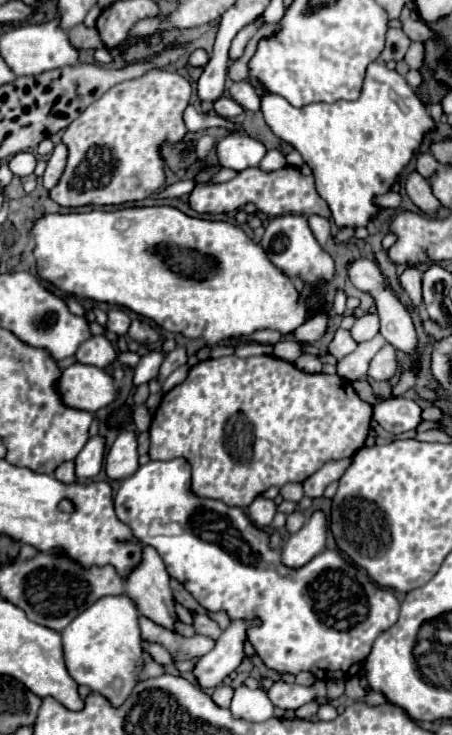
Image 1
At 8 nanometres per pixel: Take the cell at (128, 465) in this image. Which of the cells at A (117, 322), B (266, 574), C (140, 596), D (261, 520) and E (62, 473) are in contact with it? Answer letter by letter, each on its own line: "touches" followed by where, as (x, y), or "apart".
A: apart
B: touches (131, 474)
C: apart
D: apart
E: apart

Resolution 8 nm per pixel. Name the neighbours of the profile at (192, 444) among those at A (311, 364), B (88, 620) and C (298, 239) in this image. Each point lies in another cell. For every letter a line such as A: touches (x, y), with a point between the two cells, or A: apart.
A: touches (304, 370)
B: apart
C: apart

